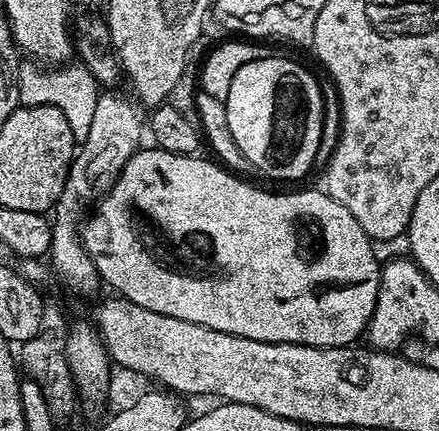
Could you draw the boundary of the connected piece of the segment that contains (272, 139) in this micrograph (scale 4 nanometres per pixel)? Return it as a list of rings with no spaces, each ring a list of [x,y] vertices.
[[[265,54],[261,59],[249,62],[249,66],[241,66],[241,70],[237,70],[237,75],[233,77],[233,86],[229,86],[229,98],[225,103],[229,114],[229,130],[233,130],[233,142],[237,142],[241,154],[245,154],[245,158],[256,173],[264,172],[275,180],[299,180],[310,170],[311,163],[319,152],[319,143],[323,140],[323,92],[319,89],[318,82],[297,61],[286,60],[283,56]]]

